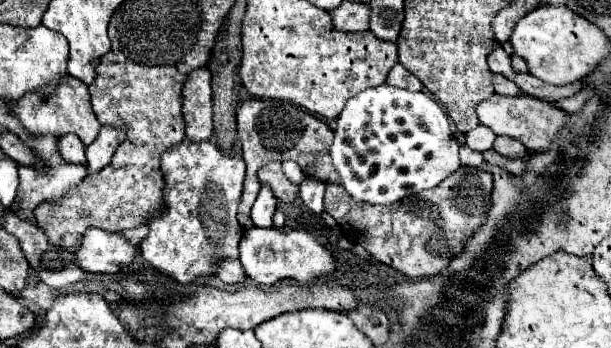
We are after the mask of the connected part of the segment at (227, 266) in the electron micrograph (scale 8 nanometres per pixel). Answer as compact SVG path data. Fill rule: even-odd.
M222 260L216 266L216 276L224 284L242 284L242 282L246 282L246 272L244 272L240 260Z

